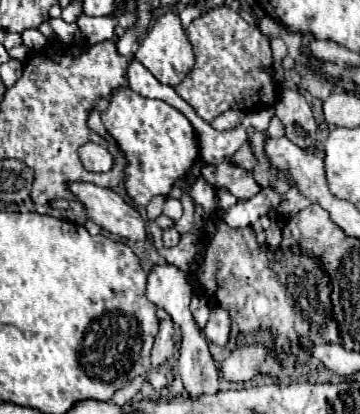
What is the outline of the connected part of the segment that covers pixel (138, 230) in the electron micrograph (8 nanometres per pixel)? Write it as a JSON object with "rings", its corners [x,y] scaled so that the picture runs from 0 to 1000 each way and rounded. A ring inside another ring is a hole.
{"rings":[[[206,437],[189,442],[189,461],[233,495],[239,524],[283,553],[367,582],[406,577],[411,563],[394,519],[311,457],[239,437]]]}

